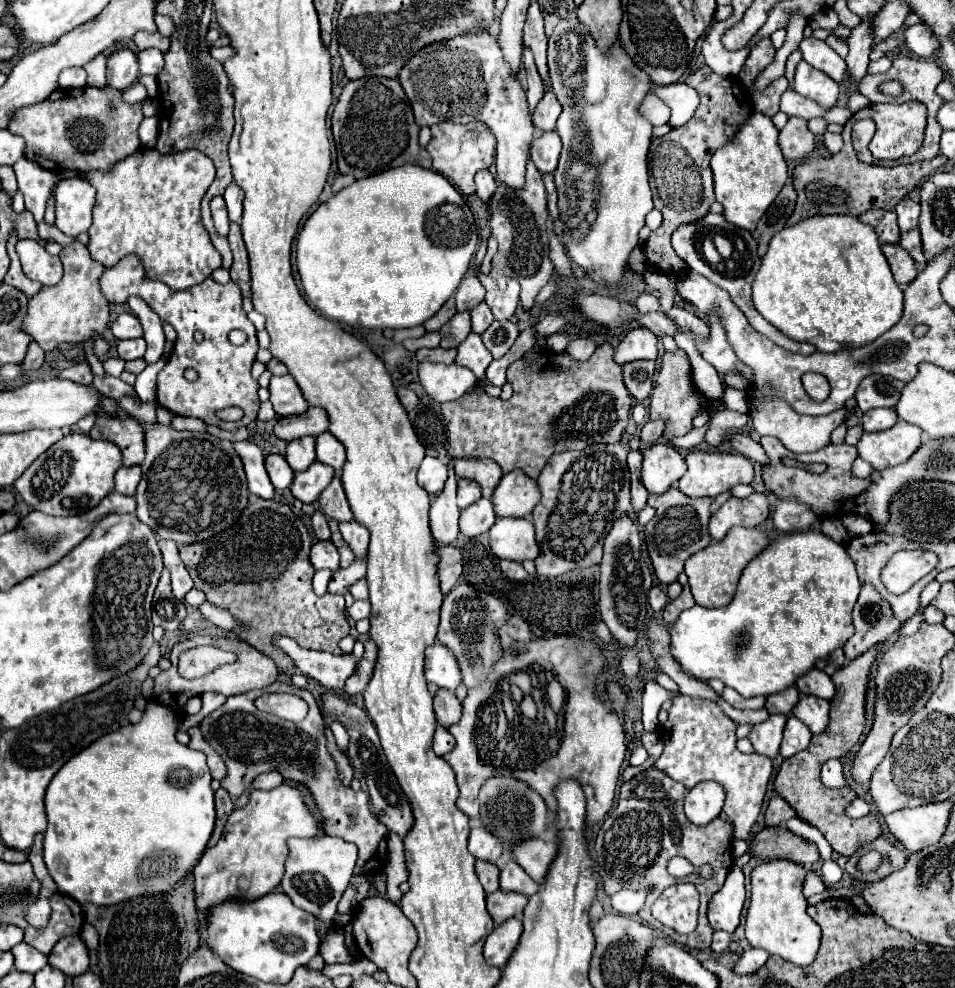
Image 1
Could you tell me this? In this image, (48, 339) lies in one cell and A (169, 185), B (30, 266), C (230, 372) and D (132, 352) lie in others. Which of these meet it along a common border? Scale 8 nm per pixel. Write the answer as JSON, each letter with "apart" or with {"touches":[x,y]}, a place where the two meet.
{"A":{"touches":[94,258]},"B":{"touches":[62,273]},"C":{"touches":[100,288]},"D":"apart"}

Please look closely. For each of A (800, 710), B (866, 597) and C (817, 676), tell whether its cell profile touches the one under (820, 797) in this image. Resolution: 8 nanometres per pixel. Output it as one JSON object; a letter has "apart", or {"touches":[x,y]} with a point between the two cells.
{"A":{"touches":[828,720]},"B":{"touches":[864,651]},"C":{"touches":[834,687]}}

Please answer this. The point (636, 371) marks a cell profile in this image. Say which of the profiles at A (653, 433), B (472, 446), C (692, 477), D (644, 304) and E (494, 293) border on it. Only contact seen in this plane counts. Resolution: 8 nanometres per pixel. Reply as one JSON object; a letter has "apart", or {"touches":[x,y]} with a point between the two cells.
{"A":"apart","B":{"touches":[625,385]},"C":"apart","D":"apart","E":"apart"}

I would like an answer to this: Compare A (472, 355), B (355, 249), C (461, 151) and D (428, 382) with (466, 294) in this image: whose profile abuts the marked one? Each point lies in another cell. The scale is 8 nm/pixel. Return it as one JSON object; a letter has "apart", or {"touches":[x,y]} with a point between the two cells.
{"A":"apart","B":{"touches":[459,283]},"C":"apart","D":"apart"}

